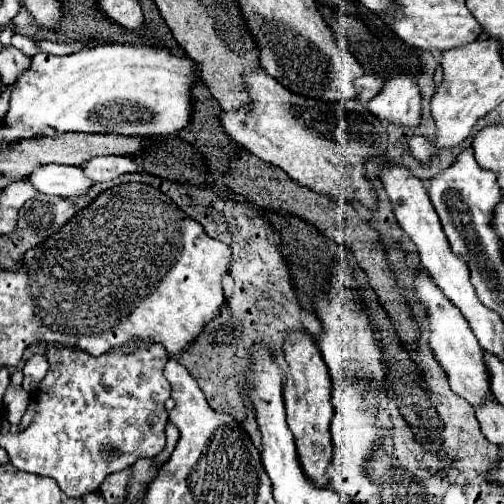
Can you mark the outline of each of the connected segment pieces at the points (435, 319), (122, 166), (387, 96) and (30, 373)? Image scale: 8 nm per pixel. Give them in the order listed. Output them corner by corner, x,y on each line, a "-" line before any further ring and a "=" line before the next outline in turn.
418,271
414,281
416,281
416,289
418,289
422,303
428,309
428,323
432,327
430,347
438,363
446,369
452,391
464,397
472,405
482,405
484,401
496,403
490,391
490,379
488,379
490,375
484,363
484,351
482,347
478,347
478,341
474,339
474,333
470,331
470,325
466,323
464,315
446,299
446,295
442,295
442,291
438,291
438,285
426,271
=
98,157
98,159
90,159
90,163
84,163
82,169
86,171
86,175
90,175
90,179
94,179
96,183
102,181
110,181
116,179
120,175
126,173
146,173
142,167
138,167
130,157
=
396,75
388,79
382,91
370,101
370,111
398,127
414,129
420,125
420,89
418,83
406,75
=
32,355
32,357
26,361
26,365
24,365
24,369
22,369
22,373
24,373
22,387
24,387
28,393
32,393
32,391
38,389
40,379
46,375
46,367
48,367
46,355

